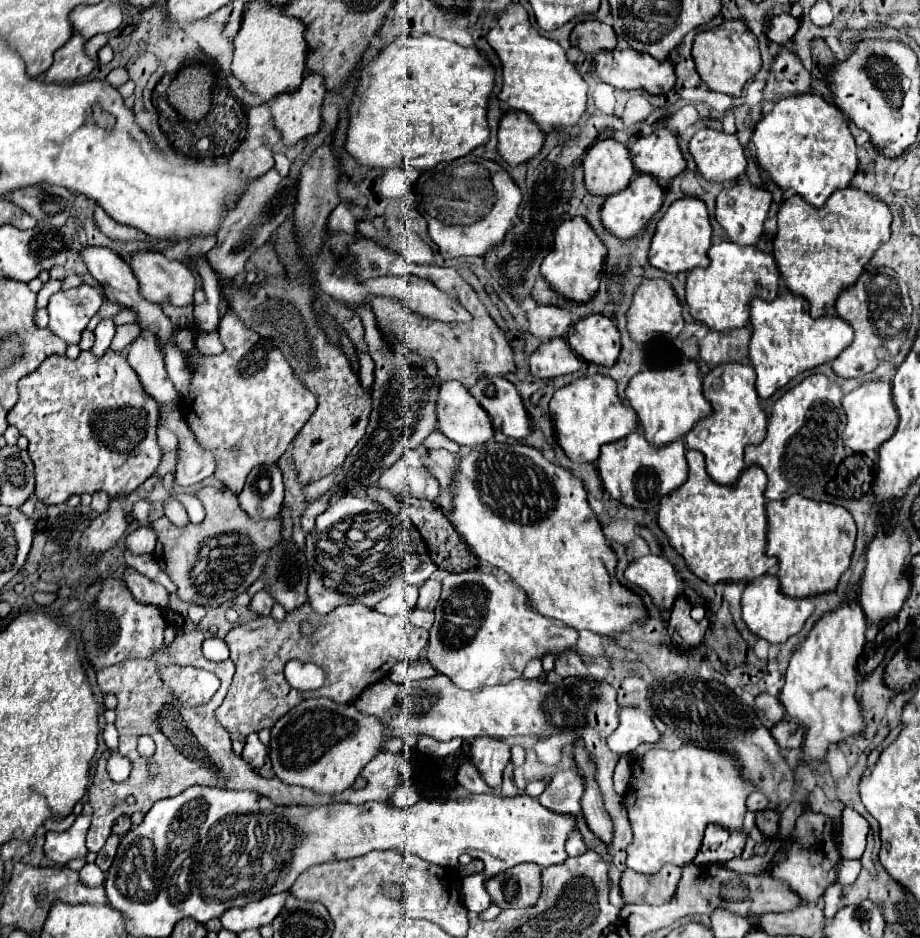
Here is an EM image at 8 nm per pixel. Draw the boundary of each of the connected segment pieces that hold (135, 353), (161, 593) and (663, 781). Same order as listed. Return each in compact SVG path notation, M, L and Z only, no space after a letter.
M143 331L129 347L127 361L131 369L139 375L145 391L159 403L173 403L179 399L171 379L167 377L163 355L157 349L155 335L149 331Z
M127 567L125 575L123 575L123 581L127 583L129 591L133 593L133 597L139 603L151 603L151 605L159 605L161 609L169 609L169 593L167 593L167 589L159 587L153 581L149 581L139 571Z
M683 745L677 751L649 749L635 761L635 777L623 797L633 827L627 867L639 873L655 873L667 863L683 867L693 861L709 823L729 829L743 827L745 799L753 791L757 787L741 777L741 763L731 753L695 745Z

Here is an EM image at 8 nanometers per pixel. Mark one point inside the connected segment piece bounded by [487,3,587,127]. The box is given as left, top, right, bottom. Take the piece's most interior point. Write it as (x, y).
(537, 78)

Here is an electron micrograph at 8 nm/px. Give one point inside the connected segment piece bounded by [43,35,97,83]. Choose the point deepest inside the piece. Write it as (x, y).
(71, 63)

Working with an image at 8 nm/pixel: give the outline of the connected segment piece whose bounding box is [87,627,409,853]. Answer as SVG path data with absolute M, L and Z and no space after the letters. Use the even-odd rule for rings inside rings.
M183 627L181 633L175 637L175 641L169 647L165 647L163 651L155 653L153 659L127 659L123 663L117 663L117 665L111 665L111 667L103 669L103 671L97 671L97 683L101 687L101 691L103 693L113 693L117 697L117 707L115 707L115 713L117 713L115 727L119 731L117 753L121 753L121 755L125 755L133 761L133 771L131 771L131 777L123 783L111 781L109 775L107 775L107 769L105 769L107 759L111 757L111 751L101 753L101 757L97 761L97 767L95 767L95 773L93 773L93 779L91 779L91 785L89 785L89 791L87 791L89 803L93 807L93 823L91 823L91 829L87 833L87 849L89 851L97 853L105 845L117 817L121 817L121 815L131 817L137 811L145 815L149 811L149 807L153 803L157 803L159 799L175 797L191 785L207 785L207 787L237 789L237 791L241 791L241 789L243 791L255 791L255 793L271 799L277 805L319 807L319 805L329 805L329 803L363 805L367 801L381 801L381 803L391 801L391 795L395 793L395 789L403 781L399 769L403 769L403 765L409 762L408 759L405 759L403 753L381 751L361 771L361 777L367 781L367 785L363 789L359 789L359 791L347 789L347 791L335 793L335 795L317 795L309 789L281 783L277 777L263 779L241 757L233 755L231 735L229 735L227 729L219 727L219 723L215 721L215 709L225 699L225 693L231 685L231 677L233 677L235 667L233 667L231 659L225 659L225 661L219 661L219 663L205 659L203 651L201 651L203 639L205 639L205 635L201 631ZM157 663L191 665L191 667L213 671L219 677L221 687L217 689L217 693L213 695L211 701L207 701L203 705L197 705L197 707L187 707L179 699L173 699L173 695L167 691L167 687L163 687L163 681L159 679L159 673L157 673ZM141 735L149 735L157 745L157 751L151 759L145 759L137 753L137 739ZM151 763L157 765L157 775L149 773ZM127 795L135 795L137 803L135 805L119 803L115 809L111 809L113 803L123 801L123 797L127 797Z

